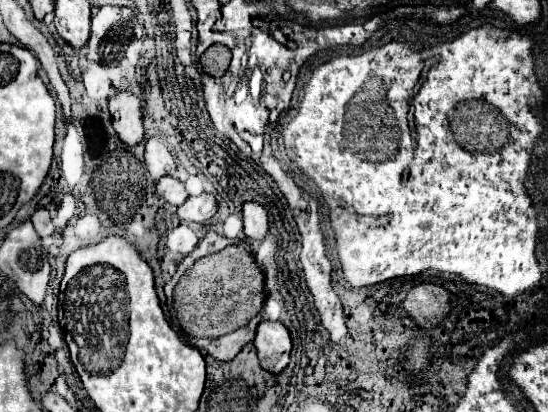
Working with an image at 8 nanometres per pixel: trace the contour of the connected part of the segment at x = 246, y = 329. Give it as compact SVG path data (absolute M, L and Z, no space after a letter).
M257 316L257 318L253 318L247 326L237 328L237 330L231 332L231 334L213 338L211 344L209 344L209 348L207 348L207 352L209 352L213 358L217 358L217 360L233 360L233 358L241 352L241 348L255 338L255 330L257 330L259 320L261 320L261 318Z

